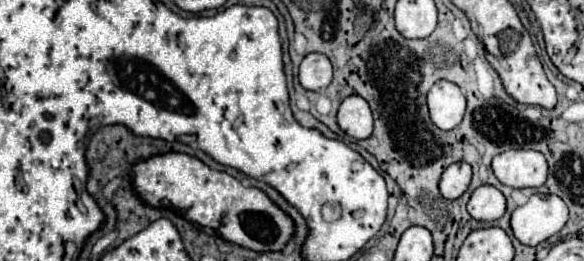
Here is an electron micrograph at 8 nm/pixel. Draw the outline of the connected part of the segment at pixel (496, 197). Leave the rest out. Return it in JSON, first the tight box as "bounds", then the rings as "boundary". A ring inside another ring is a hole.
{"bounds":[466,186,506,222],"boundary":[[[478,186],[470,196],[466,208],[474,220],[492,222],[506,212],[506,198],[494,186]]]}

